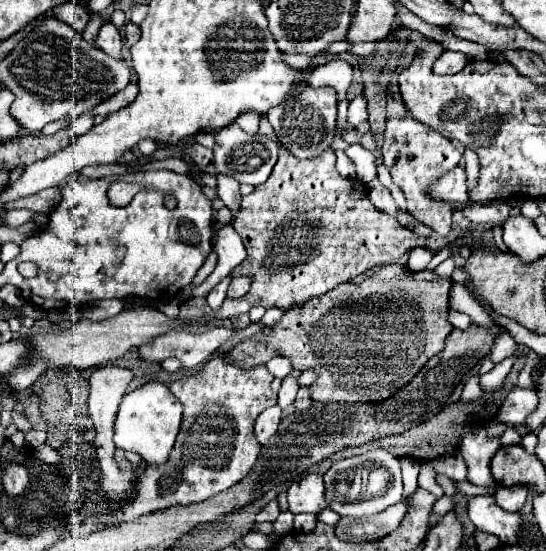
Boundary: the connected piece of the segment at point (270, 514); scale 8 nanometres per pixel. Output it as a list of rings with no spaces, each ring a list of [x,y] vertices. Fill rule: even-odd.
[[[270,500],[268,502],[268,506],[264,506],[258,514],[256,514],[256,524],[260,524],[260,522],[274,522],[276,518],[278,518],[278,514],[280,514],[280,508],[278,508],[278,500]]]

